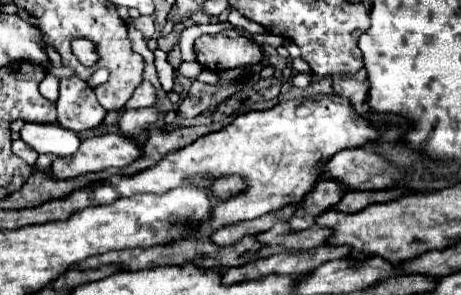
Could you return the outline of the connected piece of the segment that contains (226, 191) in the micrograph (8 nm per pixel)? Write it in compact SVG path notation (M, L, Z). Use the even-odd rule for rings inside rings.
M232 174L232 176L218 176L210 182L210 188L212 188L212 194L218 198L218 200L228 200L232 198L234 194L240 194L246 190L246 182Z

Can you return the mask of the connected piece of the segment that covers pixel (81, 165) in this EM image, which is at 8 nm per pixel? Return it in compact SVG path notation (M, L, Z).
M106 132L102 136L82 140L76 154L54 160L52 174L56 178L78 178L82 174L102 172L106 168L124 168L142 156L144 150L138 146L136 140L126 138L118 132Z

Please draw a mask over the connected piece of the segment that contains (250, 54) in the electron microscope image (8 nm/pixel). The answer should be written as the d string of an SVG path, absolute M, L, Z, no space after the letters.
M232 28L220 34L204 34L194 44L196 60L208 70L228 70L250 66L262 60L262 48L246 36L236 36Z

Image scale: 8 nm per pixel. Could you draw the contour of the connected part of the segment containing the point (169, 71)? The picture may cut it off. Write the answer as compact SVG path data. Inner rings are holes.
M156 50L154 54L156 54L154 64L156 64L156 70L158 70L160 84L166 92L170 92L172 86L174 86L174 68L168 64L168 54L164 50Z

